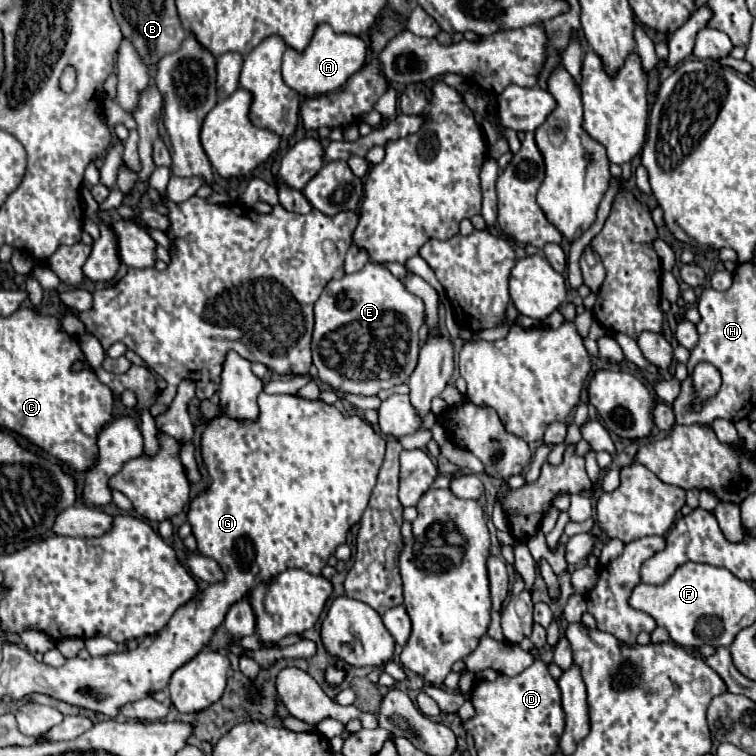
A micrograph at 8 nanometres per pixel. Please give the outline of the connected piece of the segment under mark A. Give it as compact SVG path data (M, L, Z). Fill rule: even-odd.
M320 25L304 53L286 49L282 63L284 83L302 97L318 97L340 91L344 83L366 63L366 43L356 35L338 35L330 25Z

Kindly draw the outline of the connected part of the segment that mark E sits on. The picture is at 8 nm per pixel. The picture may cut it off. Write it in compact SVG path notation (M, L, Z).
M368 263L358 273L350 273L338 281L330 281L314 305L314 317L316 325L312 335L312 359L318 369L320 381L328 383L334 391L378 395L380 389L392 389L400 383L406 383L412 375L420 351L418 331L424 325L424 303L420 301L420 297L412 295L404 287L404 283L394 277L386 267Z

